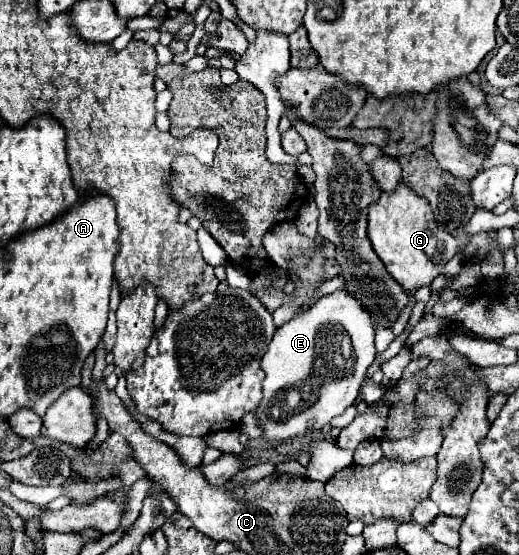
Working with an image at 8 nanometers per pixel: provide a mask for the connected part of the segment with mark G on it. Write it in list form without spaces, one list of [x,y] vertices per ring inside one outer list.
[[[400,184],[394,192],[382,192],[380,200],[370,206],[368,236],[386,270],[406,290],[430,286],[458,248],[456,238],[438,228],[430,204],[416,196],[406,184]]]

